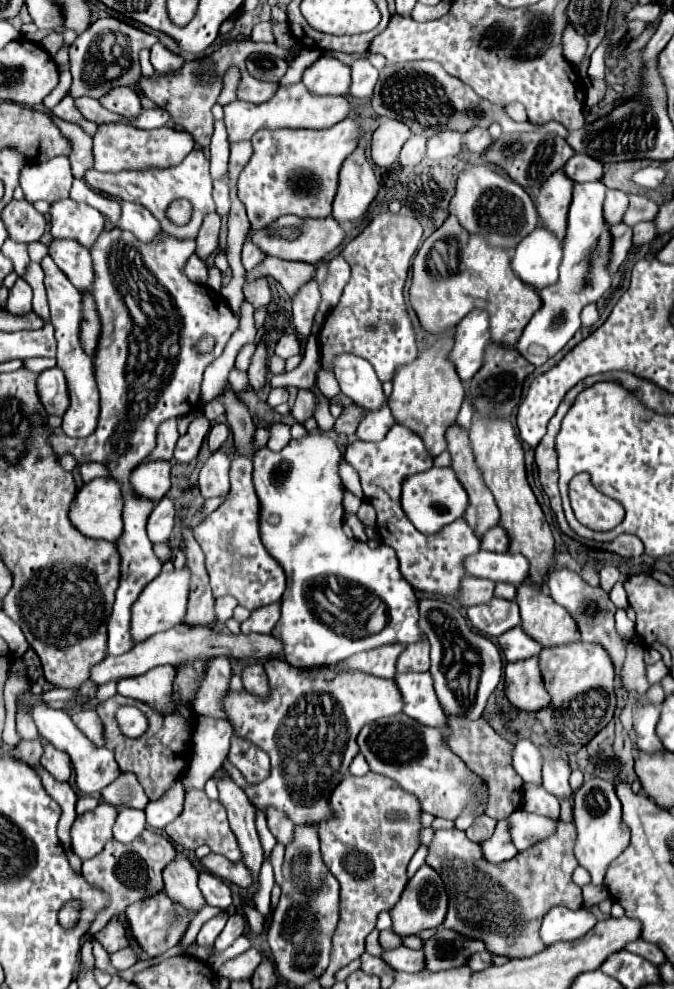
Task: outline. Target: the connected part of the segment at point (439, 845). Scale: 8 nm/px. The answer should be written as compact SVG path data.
M558 822L558 828L550 838L518 852L512 860L490 864L482 858L482 846L468 840L462 830L436 830L434 840L428 846L426 864L440 874L450 898L442 926L466 934L466 938L486 942L490 954L500 954L510 960L542 952L546 946L540 940L538 930L546 910L558 904L572 910L582 908L582 890L572 882L572 872L578 866L578 860L574 858L574 838L574 824Z

